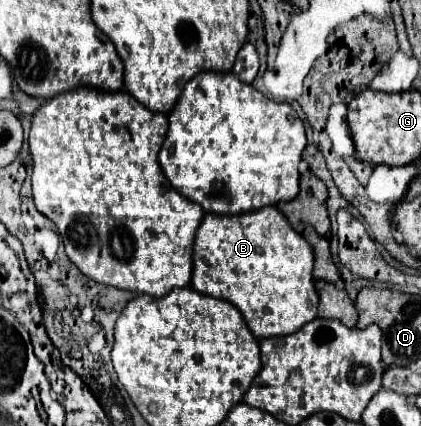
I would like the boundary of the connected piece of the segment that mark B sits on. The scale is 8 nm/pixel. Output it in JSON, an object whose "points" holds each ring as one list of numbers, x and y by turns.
{"points":[[264,207,242,215,212,215,208,213,198,227,194,241,194,271,192,289,198,293,224,299,240,309,246,325,258,339,280,337,296,333,302,325,312,321,318,313,318,293,314,289,314,253,312,245,296,233,288,219,276,207]]}

